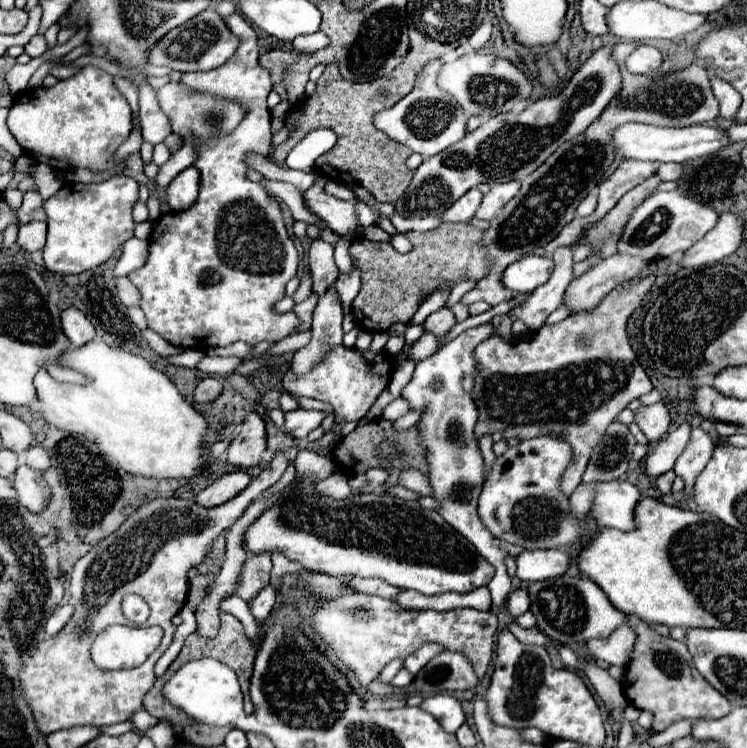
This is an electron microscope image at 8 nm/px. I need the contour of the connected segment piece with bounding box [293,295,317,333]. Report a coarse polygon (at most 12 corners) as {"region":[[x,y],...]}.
{"region":[[317,295],[293,307],[301,319],[295,333],[311,329],[311,315],[317,305]]}

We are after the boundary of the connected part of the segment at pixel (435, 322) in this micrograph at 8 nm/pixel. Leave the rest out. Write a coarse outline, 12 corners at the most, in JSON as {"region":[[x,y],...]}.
{"region":[[441,309],[425,319],[423,329],[437,341],[453,329],[453,311]]}

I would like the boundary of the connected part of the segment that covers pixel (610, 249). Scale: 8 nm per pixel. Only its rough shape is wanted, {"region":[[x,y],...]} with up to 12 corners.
{"region":[[653,175],[629,191],[581,243],[601,257],[617,253],[633,209],[659,185]]}

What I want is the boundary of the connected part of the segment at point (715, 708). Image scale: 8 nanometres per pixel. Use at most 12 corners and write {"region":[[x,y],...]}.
{"region":[[629,615],[623,693],[653,731],[721,719],[731,703],[683,641]]}

